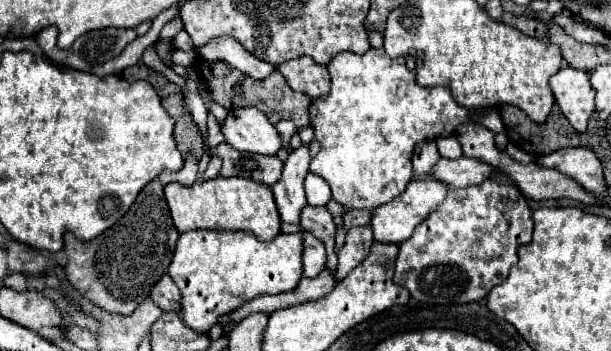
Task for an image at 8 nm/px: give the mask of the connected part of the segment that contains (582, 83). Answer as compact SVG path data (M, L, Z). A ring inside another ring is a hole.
M565 65L549 79L549 85L569 123L577 131L587 129L587 121L595 111L595 89L589 83L589 73Z

